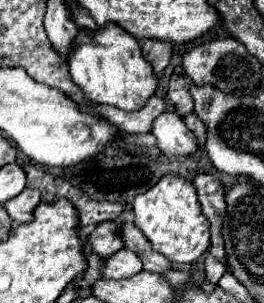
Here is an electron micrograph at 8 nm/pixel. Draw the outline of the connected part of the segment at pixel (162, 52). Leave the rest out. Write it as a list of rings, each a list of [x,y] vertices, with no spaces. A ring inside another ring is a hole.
[[[144,41],[142,43],[142,53],[148,59],[148,63],[154,67],[154,71],[162,73],[170,63],[172,45],[168,45],[164,41]]]

